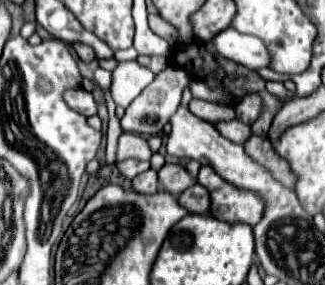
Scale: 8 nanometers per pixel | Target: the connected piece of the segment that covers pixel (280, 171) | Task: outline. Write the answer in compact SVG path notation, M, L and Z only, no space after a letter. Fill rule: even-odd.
M250 136L246 142L244 142L244 150L256 160L260 162L262 166L266 164L266 168L274 174L276 180L280 180L284 186L288 188L294 188L294 182L296 182L296 176L290 172L288 164L280 160L280 156L272 150L272 144L268 138L262 138L262 136Z

